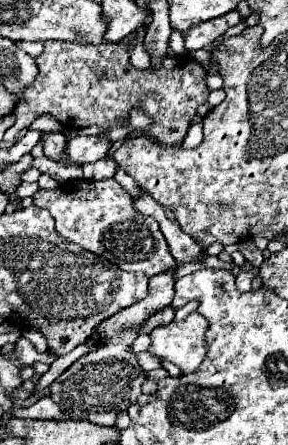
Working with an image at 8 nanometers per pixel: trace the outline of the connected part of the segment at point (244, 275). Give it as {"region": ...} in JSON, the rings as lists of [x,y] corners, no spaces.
{"region":[[[252,268],[247,272],[240,272],[236,277],[237,289],[241,292],[248,292],[251,290],[252,280],[256,274],[259,273],[258,268]]]}

